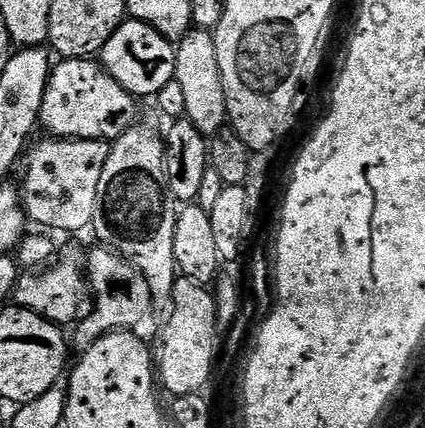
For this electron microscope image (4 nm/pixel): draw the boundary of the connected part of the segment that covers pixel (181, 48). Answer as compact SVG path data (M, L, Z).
M191 28L190 32L184 34L177 42L174 50L176 55L176 71L174 80L180 83L184 91L184 107L186 108L185 120L191 121L196 127L196 131L207 135L220 132L227 124L226 96L222 90L222 76L220 75L220 63L218 62L218 52L214 42L214 34L209 29Z

